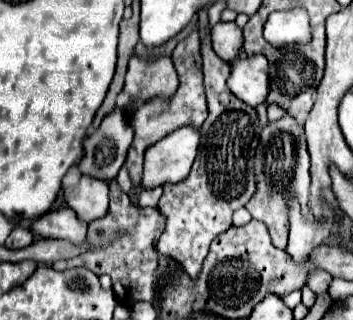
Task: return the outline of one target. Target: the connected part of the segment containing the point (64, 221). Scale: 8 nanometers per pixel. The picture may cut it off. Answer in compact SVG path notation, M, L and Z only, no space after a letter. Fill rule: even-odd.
M67 206L57 210L49 210L47 214L39 216L31 226L31 232L43 238L65 238L73 244L83 244L87 234L87 224L77 220L75 212Z

